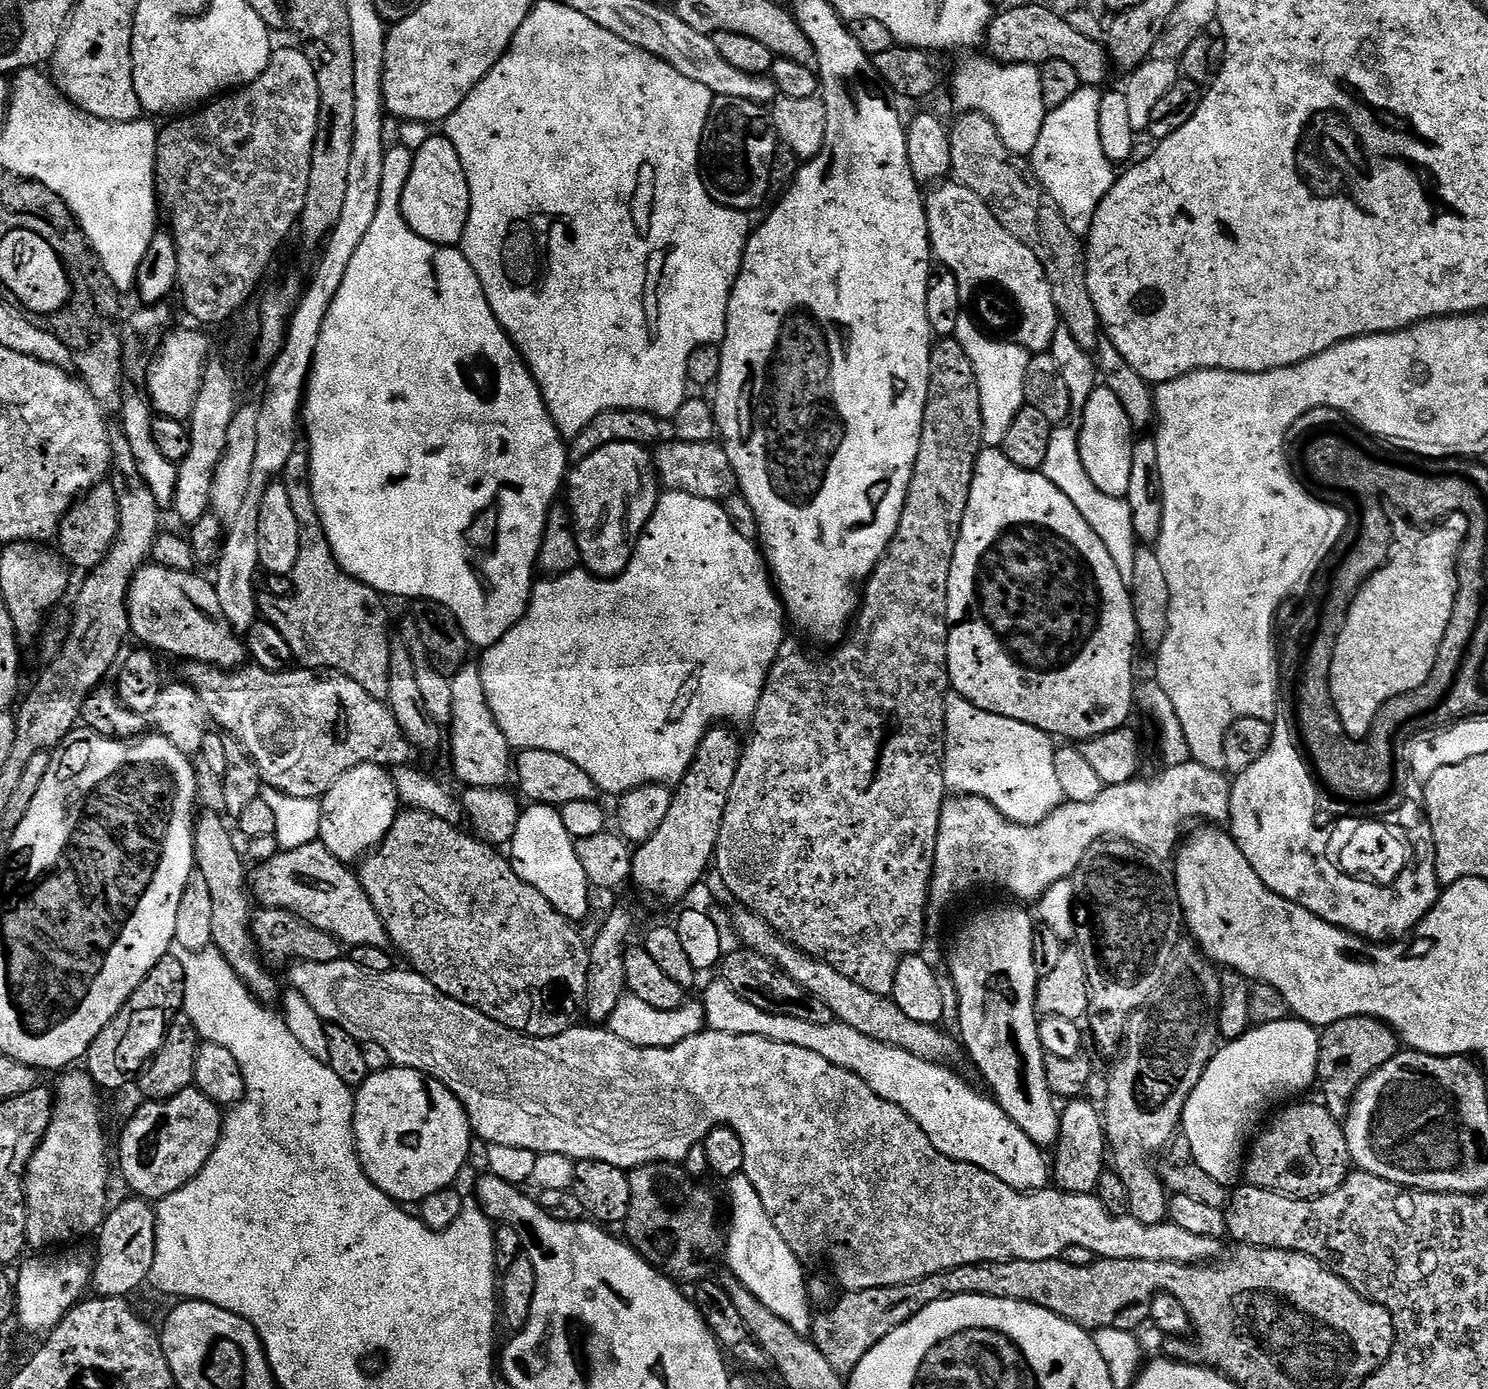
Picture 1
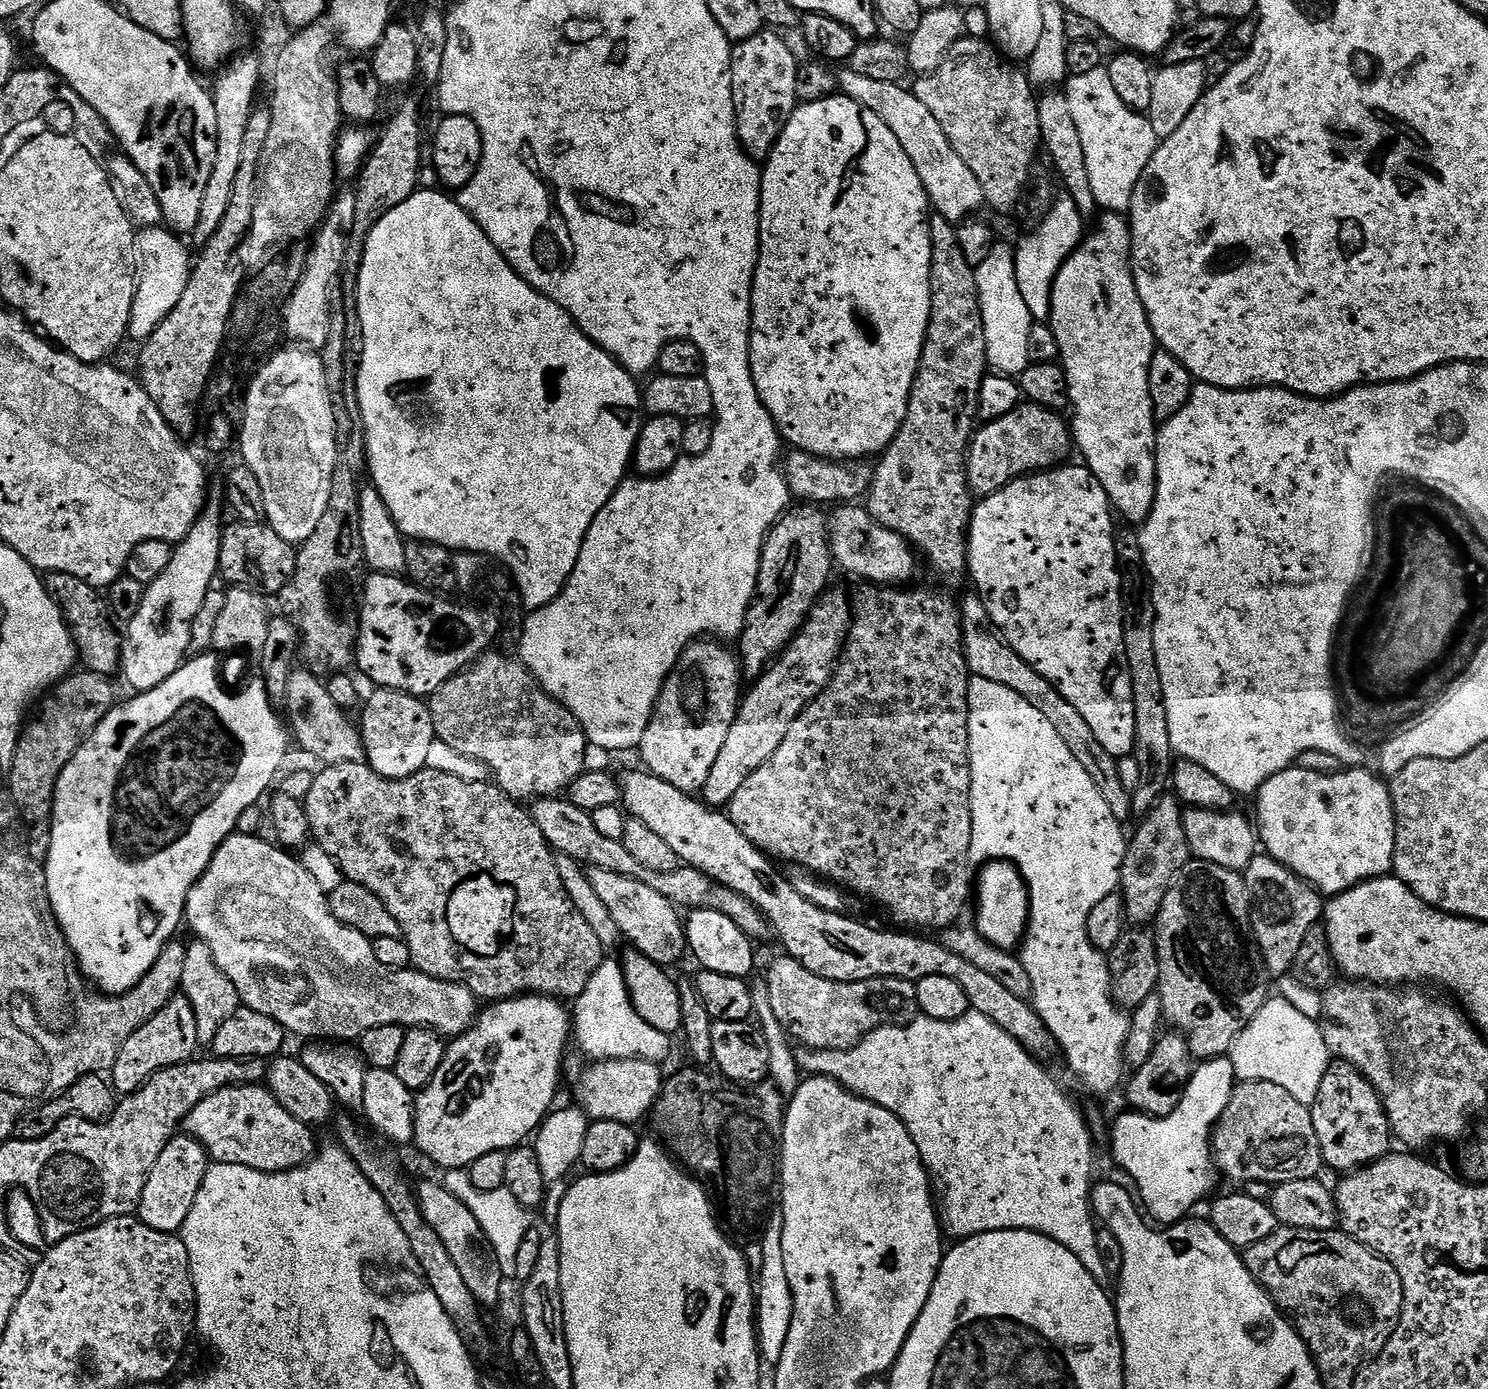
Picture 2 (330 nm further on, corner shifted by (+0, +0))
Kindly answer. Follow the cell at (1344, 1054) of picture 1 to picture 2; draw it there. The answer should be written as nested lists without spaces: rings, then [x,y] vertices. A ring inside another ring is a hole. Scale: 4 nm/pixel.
[[[1329,1063],[1322,1086],[1318,1086],[1318,1098],[1314,1098],[1310,1107],[1314,1134],[1318,1134],[1320,1158],[1327,1167],[1329,1164],[1340,1174],[1348,1174],[1389,1155],[1394,1137],[1384,1104],[1372,1084],[1353,1064]]]

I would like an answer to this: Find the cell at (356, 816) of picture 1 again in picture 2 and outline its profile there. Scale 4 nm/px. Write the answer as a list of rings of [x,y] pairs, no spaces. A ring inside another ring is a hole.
[[[389,688],[373,691],[373,696],[363,705],[364,717],[358,720],[360,736],[364,740],[364,760],[372,771],[378,773],[383,780],[401,780],[410,778],[410,774],[418,774],[428,767],[426,757],[430,746],[436,740],[436,731],[432,721],[432,709],[421,697],[411,696],[405,692],[395,692]]]

